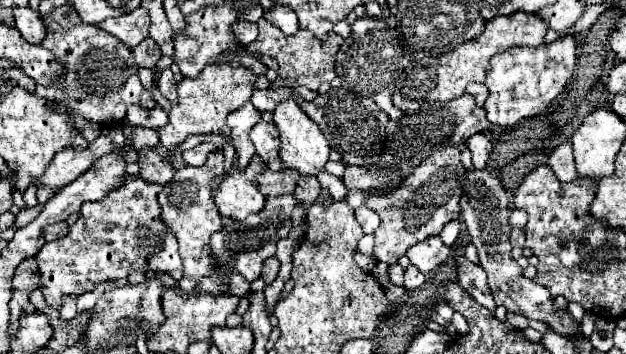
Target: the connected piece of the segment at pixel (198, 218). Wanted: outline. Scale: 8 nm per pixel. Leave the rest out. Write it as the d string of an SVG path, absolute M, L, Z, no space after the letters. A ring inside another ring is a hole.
M214 150L208 154L208 160L204 166L186 166L182 170L176 170L174 178L162 186L162 192L158 194L158 202L162 208L162 222L172 230L172 234L178 240L180 258L184 262L184 276L178 282L178 288L184 292L190 292L196 282L202 276L208 276L214 268L208 238L212 232L222 228L220 214L214 204L214 182L220 182L220 176L224 174L224 156L220 150Z

